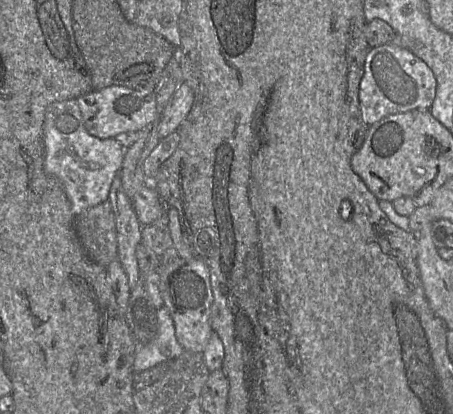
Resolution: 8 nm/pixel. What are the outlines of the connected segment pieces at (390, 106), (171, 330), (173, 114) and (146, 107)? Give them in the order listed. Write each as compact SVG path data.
M393 44L370 48L359 89L363 119L370 126L389 115L417 109L429 110L436 89L437 80L432 70L410 50Z
M165 306L157 310L157 318L158 331L155 337L147 343L137 343L133 364L135 374L162 362L173 361L184 352L177 341L173 319Z
M183 82L175 91L172 98L161 114L158 126L159 139L176 132L190 112L194 102L192 89Z
M109 86L92 90L76 100L87 132L99 139L114 138L126 132L138 132L158 119L155 94L142 94L125 87Z

